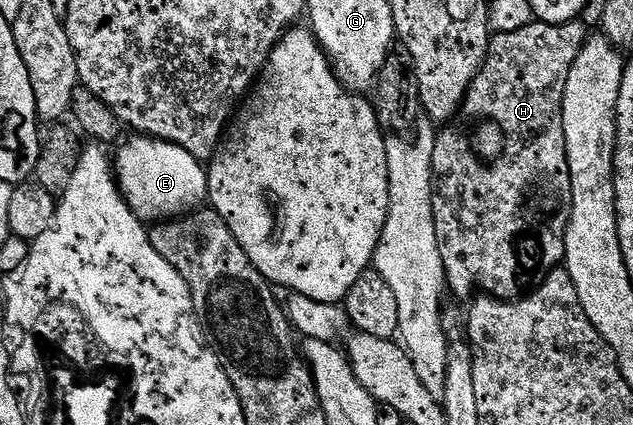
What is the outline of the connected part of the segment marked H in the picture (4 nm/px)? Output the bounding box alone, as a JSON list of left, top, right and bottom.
[431,21,585,300]

